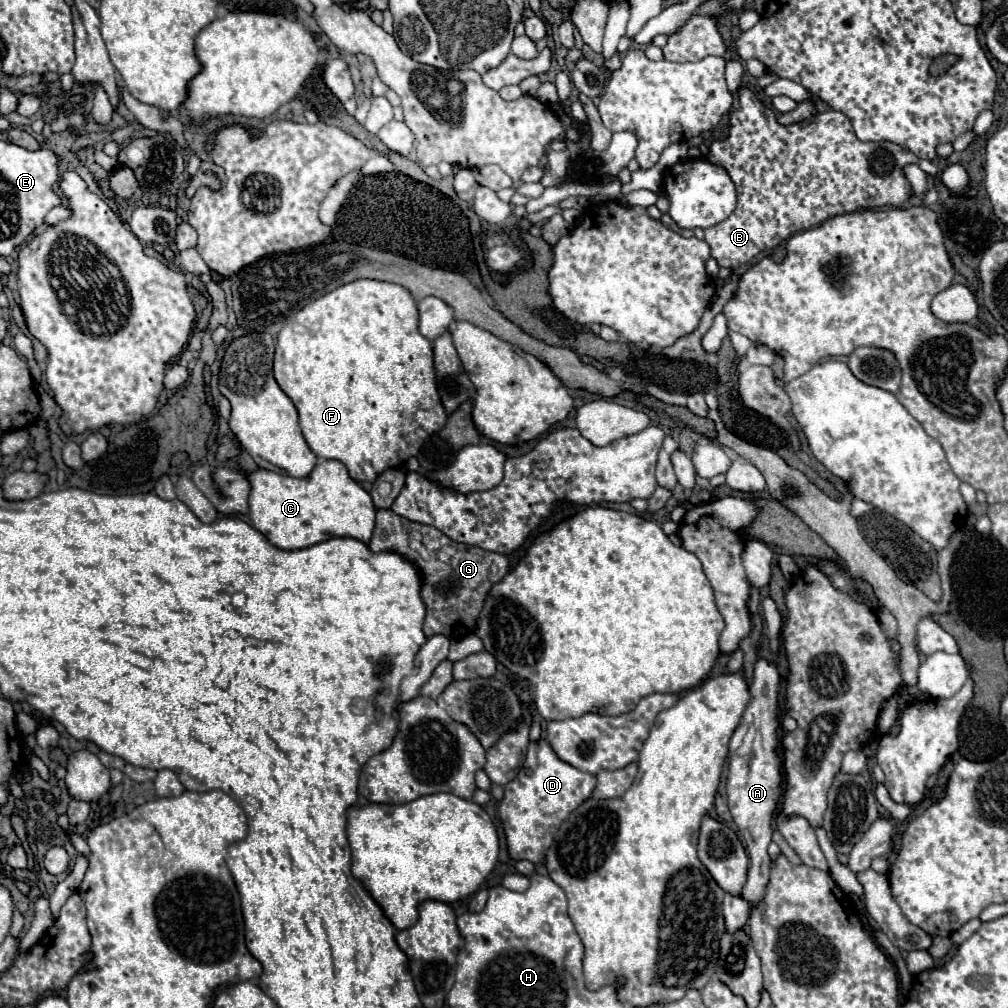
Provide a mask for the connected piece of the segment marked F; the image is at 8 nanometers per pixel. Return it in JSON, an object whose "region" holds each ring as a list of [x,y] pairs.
{"region":[[[360,278],[354,282],[348,282],[344,286],[338,286],[336,290],[324,294],[322,298],[314,300],[312,304],[304,306],[294,318],[290,318],[284,328],[280,330],[276,338],[276,352],[274,354],[274,378],[278,386],[284,390],[284,394],[294,402],[298,408],[298,418],[300,418],[300,428],[302,434],[312,448],[312,452],[318,458],[332,458],[340,460],[348,472],[350,478],[356,482],[374,482],[384,470],[388,468],[402,468],[408,458],[416,456],[424,440],[442,430],[446,424],[446,410],[440,402],[438,390],[436,390],[436,378],[434,378],[434,362],[432,362],[432,342],[424,338],[418,330],[418,306],[412,294],[394,282],[382,282],[382,280],[370,280],[370,278]]]}

